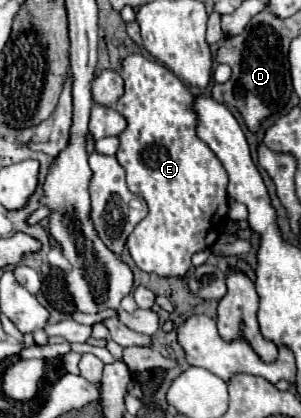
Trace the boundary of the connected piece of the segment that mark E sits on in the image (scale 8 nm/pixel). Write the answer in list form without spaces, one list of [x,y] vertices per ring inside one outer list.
[[[130,54],[122,60],[120,74],[124,78],[124,94],[114,104],[114,110],[126,118],[126,130],[118,136],[120,148],[116,158],[126,170],[128,188],[142,196],[148,204],[148,216],[134,228],[126,244],[140,270],[154,272],[158,276],[184,276],[190,268],[192,254],[212,248],[226,228],[228,175],[216,154],[198,140],[194,132],[196,116],[190,110],[194,96],[186,90],[174,72],[154,58]]]

